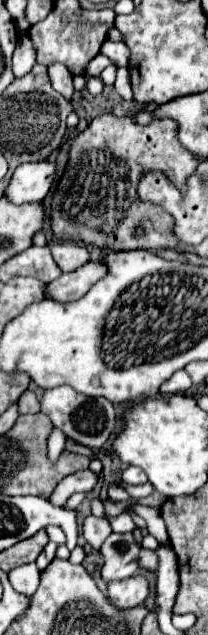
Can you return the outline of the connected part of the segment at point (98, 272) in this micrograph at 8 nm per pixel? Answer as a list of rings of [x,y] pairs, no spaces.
[[[87,262],[85,266],[61,274],[57,280],[53,280],[51,284],[47,284],[45,288],[45,296],[57,300],[57,302],[73,302],[79,300],[81,296],[85,296],[89,292],[89,288],[103,278],[107,272],[103,262]]]

